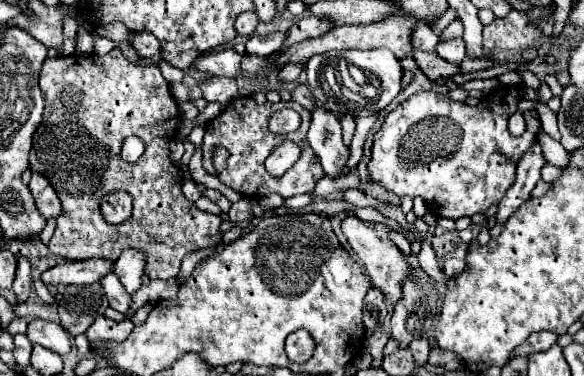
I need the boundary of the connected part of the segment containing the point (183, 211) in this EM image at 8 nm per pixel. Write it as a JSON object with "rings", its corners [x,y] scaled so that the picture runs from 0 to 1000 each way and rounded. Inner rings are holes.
{"rings":[[[199,125],[192,130],[185,146],[171,152],[171,146],[140,146],[140,141],[123,141],[116,152],[92,152],[92,157],[79,157],[75,173],[72,173],[72,189],[68,189],[68,237],[75,242],[79,253],[79,290],[75,290],[75,322],[72,332],[62,343],[58,354],[58,386],[51,396],[51,449],[55,455],[65,455],[72,460],[86,492],[92,497],[92,508],[99,513],[103,535],[106,535],[106,572],[99,577],[96,588],[96,614],[86,636],[86,668],[99,684],[110,684],[110,689],[120,689],[120,694],[137,694],[137,689],[154,689],[154,684],[178,684],[178,689],[188,689],[188,694],[199,694],[205,684],[205,673],[212,662],[236,662],[236,668],[247,668],[250,673],[250,731],[257,742],[298,742],[308,721],[308,699],[312,689],[329,673],[329,668],[339,668],[339,662],[366,662],[377,652],[380,641],[380,620],[377,620],[377,593],[380,582],[373,572],[363,572],[363,566],[353,566],[353,561],[342,561],[329,535],[322,535],[312,513],[312,492],[315,492],[315,476],[312,476],[312,449],[305,439],[295,434],[291,423],[291,375],[301,370],[305,359],[305,338],[308,338],[308,290],[305,290],[305,274],[301,263],[295,258],[291,247],[291,221],[277,205],[274,184],[267,173],[229,173],[223,168],[209,136]],[[223,359],[233,359],[247,375],[250,386],[250,402],[247,412],[236,423],[236,434],[216,434],[209,428],[205,418],[205,402],[209,402],[209,380],[216,364]],[[185,508],[219,508],[229,529],[229,556],[226,556],[226,572],[212,588],[212,593],[202,593],[202,598],[188,598],[175,582],[171,572],[171,529],[178,519],[185,519]]]}

